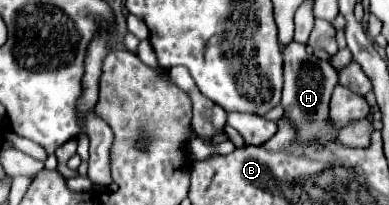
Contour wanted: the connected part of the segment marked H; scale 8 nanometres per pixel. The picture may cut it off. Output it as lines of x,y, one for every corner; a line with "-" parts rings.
291,41
283,47
283,99
281,105
285,109
285,119
291,121
295,127
295,143
309,145
309,143
341,143
347,147
367,147
369,135
373,131
373,125
369,119
359,119
343,129
337,127
329,119
329,99
333,93
333,87
337,85
337,71
333,65
319,61
315,55
309,55
307,47

